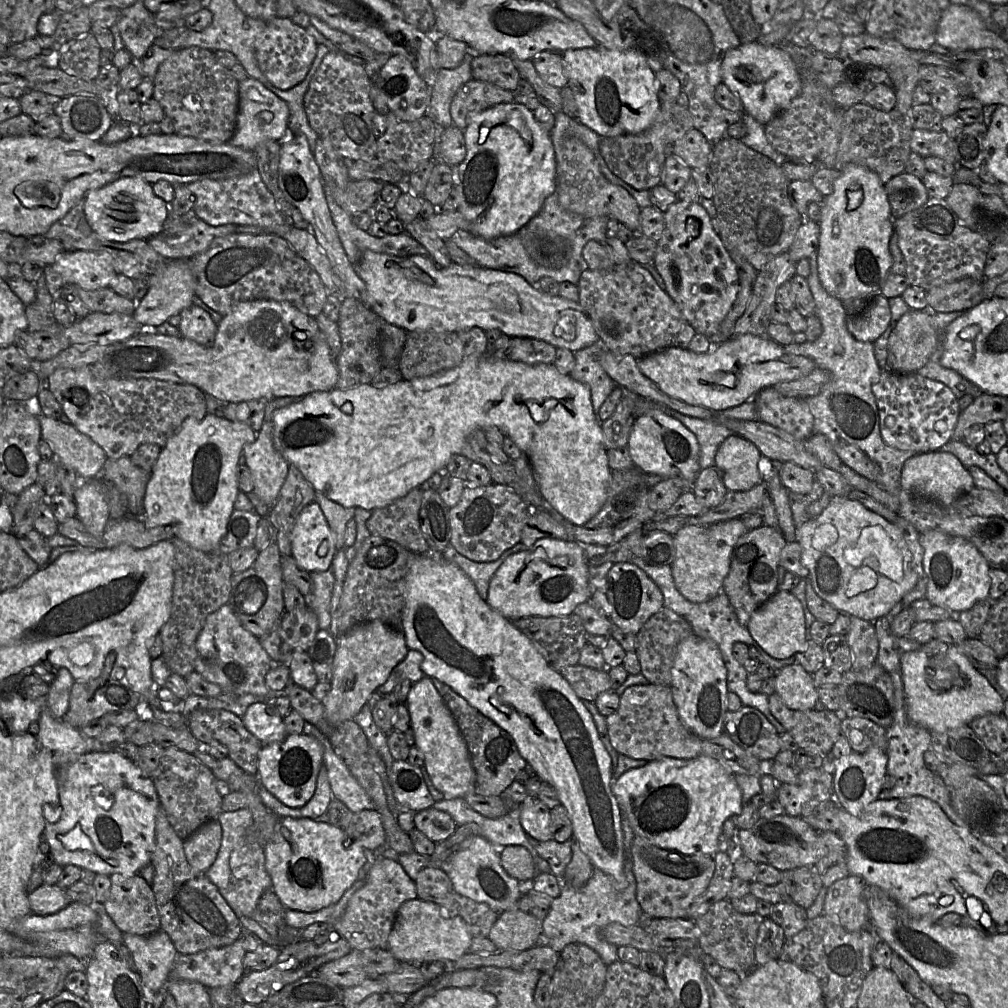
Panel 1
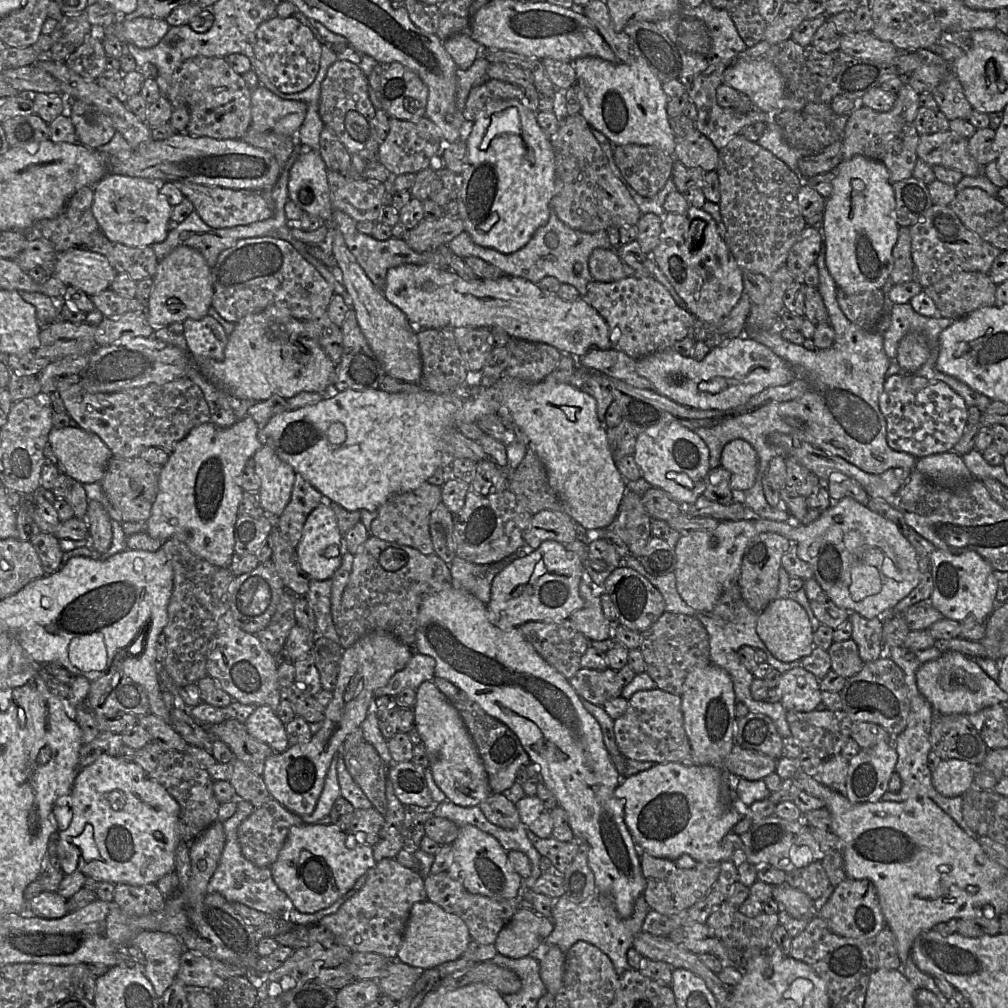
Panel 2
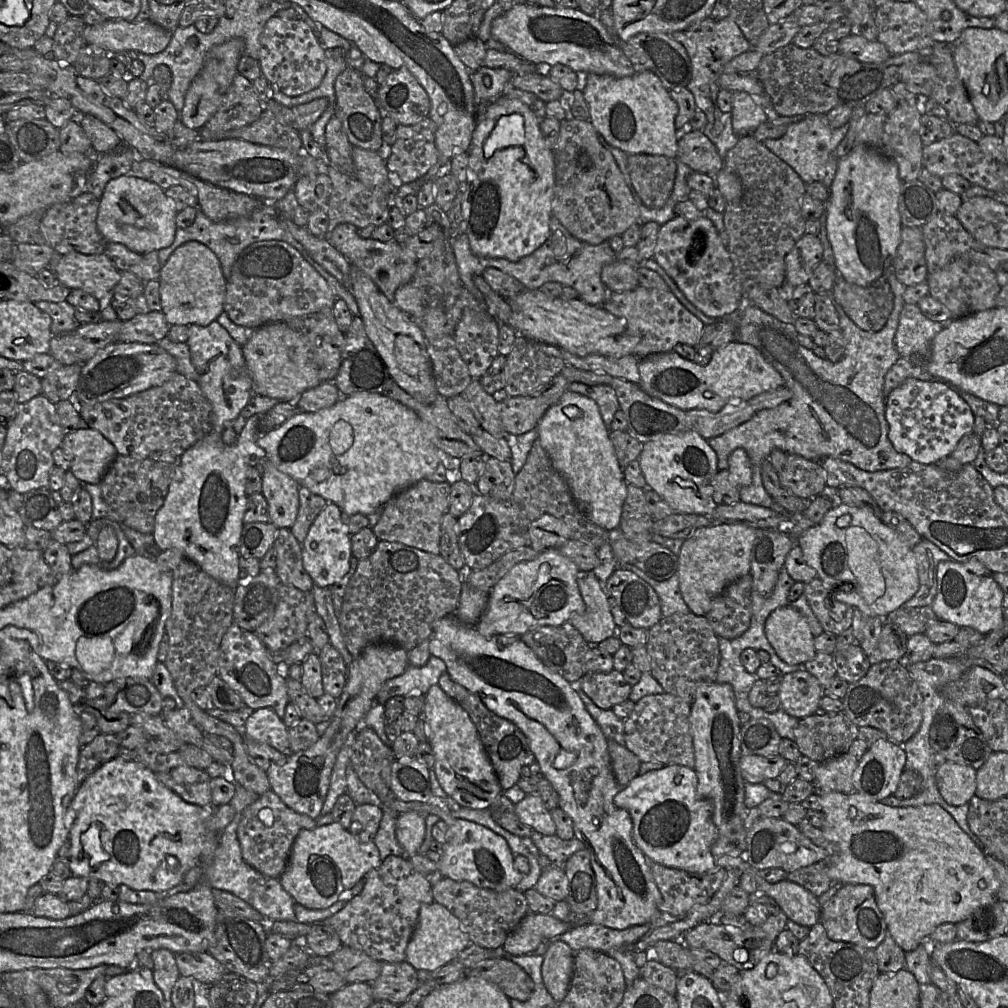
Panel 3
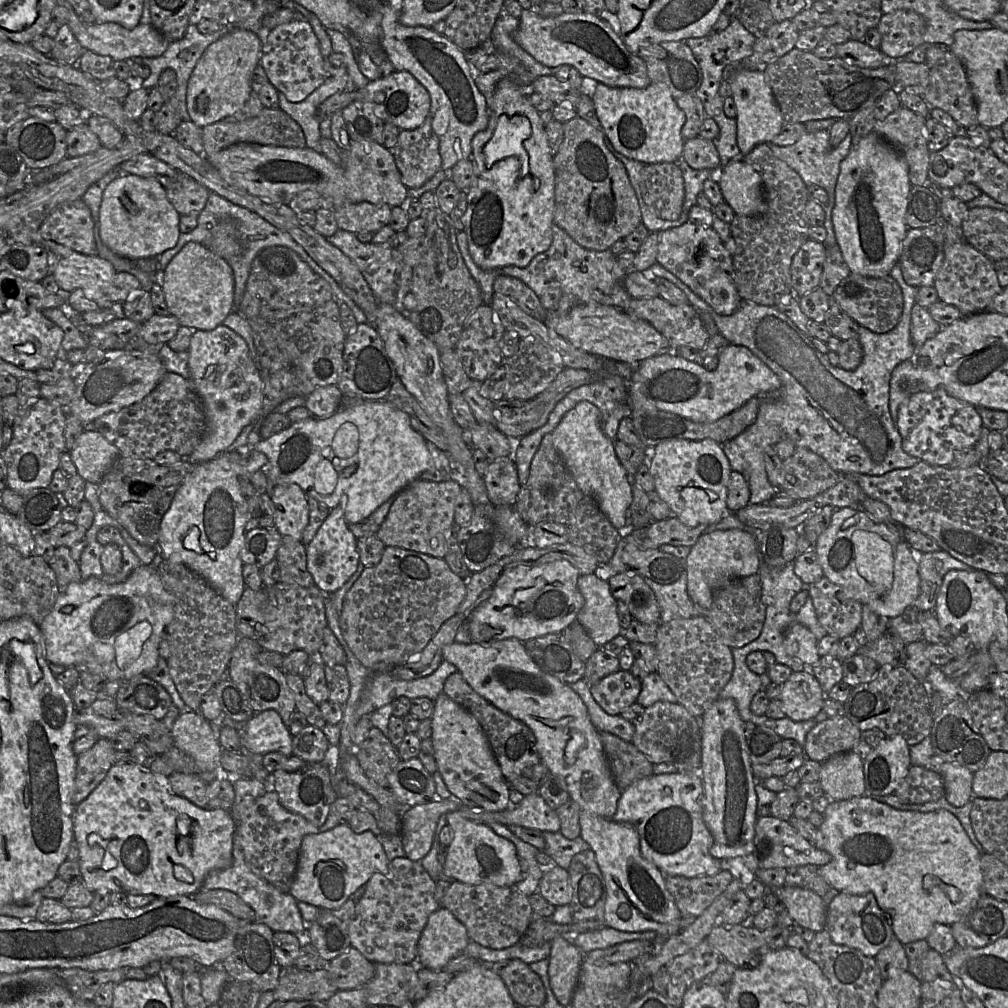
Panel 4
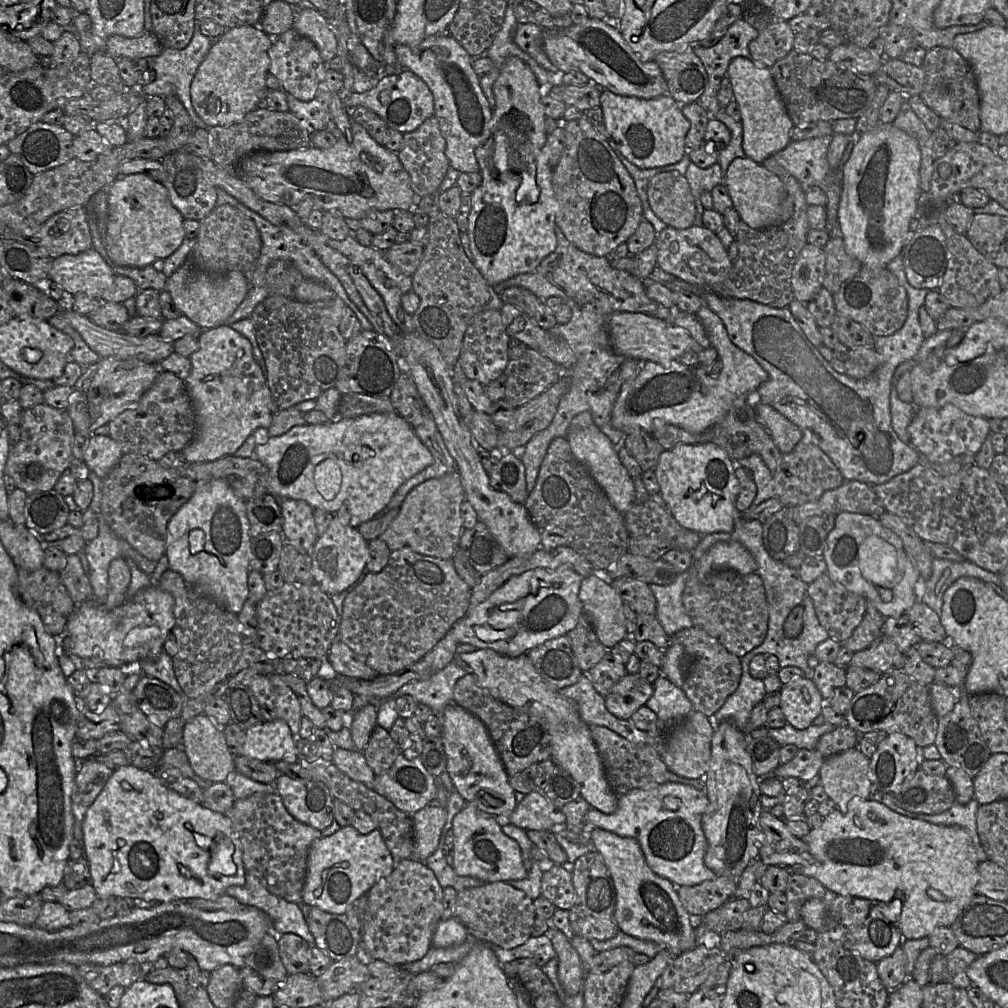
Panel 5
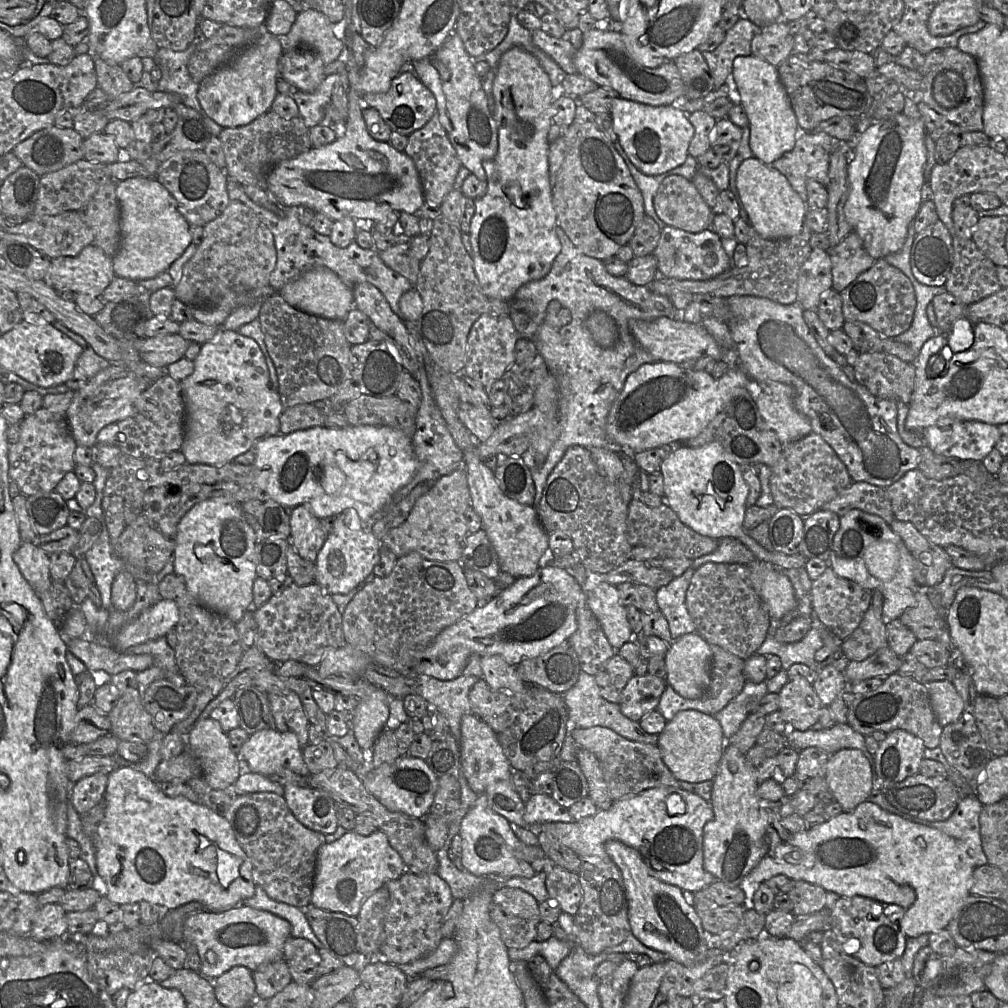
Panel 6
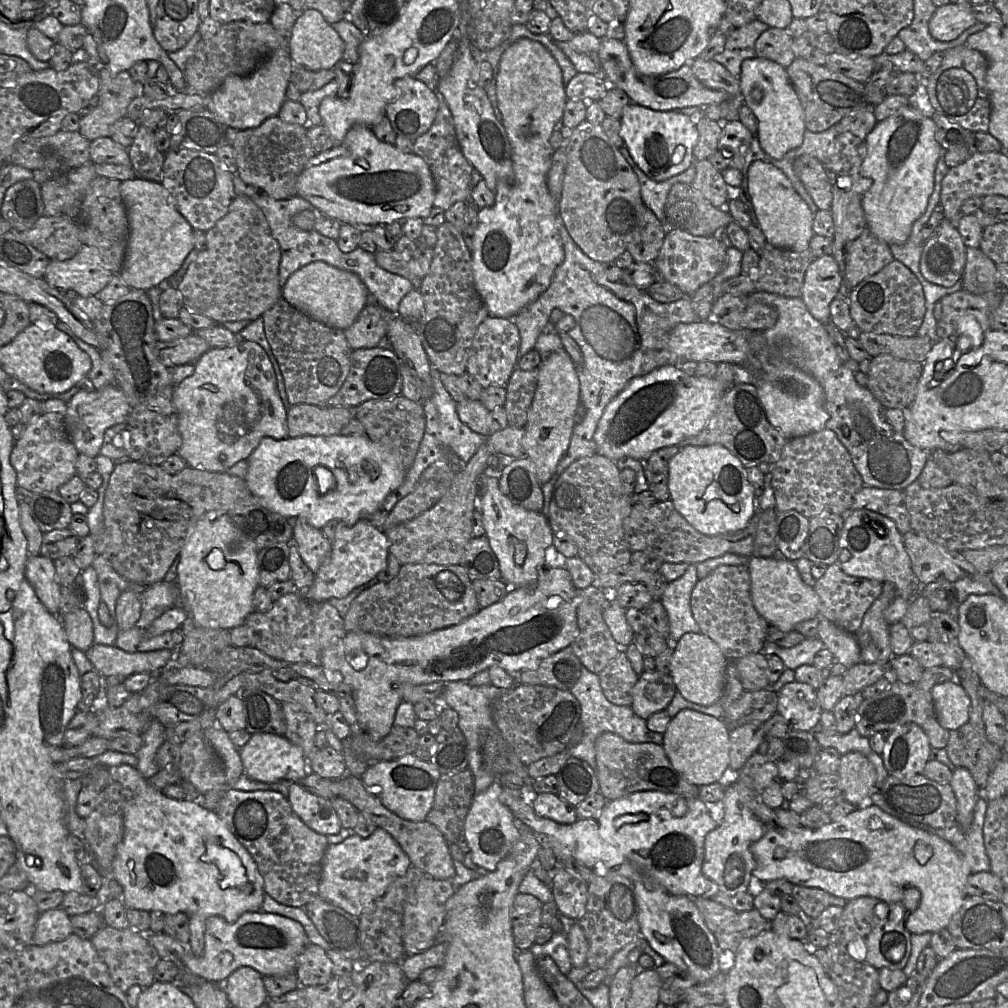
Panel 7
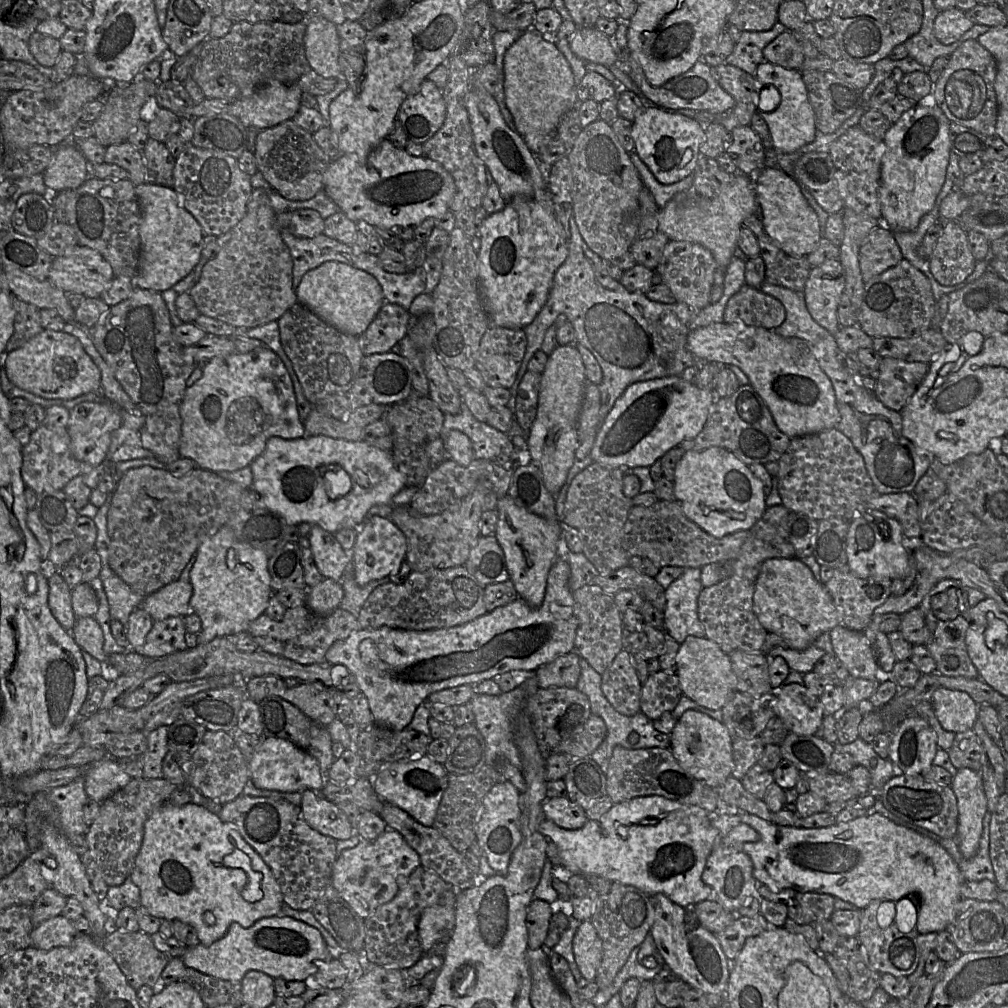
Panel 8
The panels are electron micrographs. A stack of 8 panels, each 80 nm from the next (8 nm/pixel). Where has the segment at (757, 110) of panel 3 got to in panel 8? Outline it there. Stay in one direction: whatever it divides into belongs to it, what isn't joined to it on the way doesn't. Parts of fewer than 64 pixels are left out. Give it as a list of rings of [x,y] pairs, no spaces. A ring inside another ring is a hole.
[[[765,60],[758,66],[755,78],[760,89],[774,86],[781,95],[781,102],[775,111],[760,113],[769,127],[773,149],[777,153],[792,153],[812,142],[817,132],[815,115],[801,72],[785,69]]]

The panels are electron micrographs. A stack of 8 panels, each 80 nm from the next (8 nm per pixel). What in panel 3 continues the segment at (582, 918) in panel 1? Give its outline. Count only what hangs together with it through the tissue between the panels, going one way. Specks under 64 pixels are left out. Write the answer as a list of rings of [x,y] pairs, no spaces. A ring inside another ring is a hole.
[[[586,923],[576,925],[558,937],[577,952],[589,948],[612,957],[621,965],[627,987],[641,977],[641,969],[634,962],[632,946],[649,930],[649,925],[636,925],[624,930]]]

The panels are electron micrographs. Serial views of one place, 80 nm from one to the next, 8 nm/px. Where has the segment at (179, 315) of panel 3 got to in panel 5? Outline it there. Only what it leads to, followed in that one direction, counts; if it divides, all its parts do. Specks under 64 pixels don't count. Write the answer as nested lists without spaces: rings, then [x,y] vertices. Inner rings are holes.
[[[188,260],[167,278],[165,289],[184,316],[206,330],[225,323],[247,295],[249,284],[247,278],[239,270],[215,275],[196,268]]]

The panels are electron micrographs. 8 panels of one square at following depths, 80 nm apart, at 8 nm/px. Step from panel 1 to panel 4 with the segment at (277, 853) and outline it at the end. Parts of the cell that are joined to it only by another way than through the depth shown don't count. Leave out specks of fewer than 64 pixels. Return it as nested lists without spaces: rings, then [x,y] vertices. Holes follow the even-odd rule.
[[[338,824],[325,832],[304,836],[289,893],[297,901],[320,909],[337,910],[374,874],[386,873],[388,863],[378,835],[370,831],[355,833],[350,826]]]

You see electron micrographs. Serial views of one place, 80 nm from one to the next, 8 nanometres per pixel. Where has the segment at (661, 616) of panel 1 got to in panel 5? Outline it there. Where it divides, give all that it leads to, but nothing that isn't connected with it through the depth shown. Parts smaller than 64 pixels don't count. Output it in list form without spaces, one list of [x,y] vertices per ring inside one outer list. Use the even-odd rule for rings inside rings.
[[[696,626],[680,630],[669,637],[671,644],[681,644],[689,659],[685,681],[681,687],[694,711],[713,716],[737,689],[741,674],[741,658],[729,652],[715,638]]]

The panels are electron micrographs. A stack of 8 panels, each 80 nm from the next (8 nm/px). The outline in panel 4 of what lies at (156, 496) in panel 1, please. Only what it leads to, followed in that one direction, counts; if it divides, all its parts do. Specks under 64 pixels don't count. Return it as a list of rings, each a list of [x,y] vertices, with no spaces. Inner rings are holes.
[[[259,415],[250,423],[254,423],[254,430],[249,435],[247,445],[196,464],[175,493],[170,508],[163,516],[157,543],[158,552],[162,553],[164,560],[187,566],[234,605],[246,587],[242,575],[242,552],[245,547],[248,498],[241,490],[239,474],[241,465],[245,465],[247,459],[250,464],[267,466],[266,455],[252,449],[260,441],[263,420],[263,415]]]

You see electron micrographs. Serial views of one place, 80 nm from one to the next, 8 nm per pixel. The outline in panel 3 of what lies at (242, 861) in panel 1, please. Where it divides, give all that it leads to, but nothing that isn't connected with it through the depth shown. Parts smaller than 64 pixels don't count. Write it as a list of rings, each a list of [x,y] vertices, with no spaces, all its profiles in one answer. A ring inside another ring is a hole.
[[[235,783],[235,794],[229,802],[229,804],[233,807],[235,811],[235,815],[233,820],[222,830],[220,834],[220,842],[214,852],[211,864],[208,867],[204,868],[204,881],[206,881],[208,885],[212,888],[231,892],[232,894],[240,897],[241,899],[249,903],[252,907],[254,907],[257,911],[259,911],[262,914],[264,922],[296,921],[294,911],[294,904],[296,902],[294,901],[292,896],[283,888],[279,879],[272,878],[258,872],[249,864],[247,864],[242,856],[240,844],[237,837],[237,828],[245,809],[248,806],[250,806],[253,802],[255,802],[258,798],[259,795],[255,792],[246,789],[238,783]]]

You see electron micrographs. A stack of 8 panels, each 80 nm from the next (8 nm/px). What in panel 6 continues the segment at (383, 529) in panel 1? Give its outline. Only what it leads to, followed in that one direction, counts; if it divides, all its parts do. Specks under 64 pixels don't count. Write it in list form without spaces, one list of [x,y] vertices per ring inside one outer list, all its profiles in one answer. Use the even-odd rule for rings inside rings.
[[[464,468],[442,476],[421,496],[405,522],[391,529],[382,539],[397,557],[417,552],[428,560],[460,561],[466,536],[469,534],[465,512],[471,506],[471,496]]]

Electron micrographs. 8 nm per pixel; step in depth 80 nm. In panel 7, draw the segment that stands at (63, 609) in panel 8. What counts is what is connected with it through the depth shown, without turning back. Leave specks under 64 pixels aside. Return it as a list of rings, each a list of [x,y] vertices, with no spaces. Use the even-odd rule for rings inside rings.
[[[41,553],[30,555],[25,567],[25,576],[46,609],[53,615],[59,614],[62,586],[56,575],[53,560]]]

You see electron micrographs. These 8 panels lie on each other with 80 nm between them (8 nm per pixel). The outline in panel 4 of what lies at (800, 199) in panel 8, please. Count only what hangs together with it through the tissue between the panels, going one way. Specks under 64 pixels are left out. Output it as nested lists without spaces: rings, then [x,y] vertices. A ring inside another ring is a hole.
[[[742,159],[728,163],[720,173],[719,186],[724,201],[737,215],[761,216],[766,211],[762,179]]]

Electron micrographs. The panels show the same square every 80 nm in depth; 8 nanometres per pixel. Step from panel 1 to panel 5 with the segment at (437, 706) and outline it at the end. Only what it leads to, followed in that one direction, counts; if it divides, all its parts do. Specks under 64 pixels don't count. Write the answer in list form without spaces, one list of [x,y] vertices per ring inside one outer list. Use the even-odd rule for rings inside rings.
[[[452,703],[443,711],[441,737],[447,756],[446,772],[456,790],[467,803],[474,803],[480,811],[494,816],[502,826],[508,824],[507,817],[514,811],[518,803],[515,799],[515,791],[509,783],[510,776],[507,774],[483,722],[459,705]]]

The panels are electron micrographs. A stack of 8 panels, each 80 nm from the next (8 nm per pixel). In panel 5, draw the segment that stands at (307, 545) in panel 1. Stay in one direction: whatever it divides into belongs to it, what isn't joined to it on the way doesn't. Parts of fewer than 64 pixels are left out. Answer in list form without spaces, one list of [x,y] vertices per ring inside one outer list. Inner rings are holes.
[[[334,514],[327,530],[318,537],[311,554],[311,573],[315,583],[328,595],[339,594],[352,585],[366,568],[369,559],[368,541],[357,528],[348,524],[348,518]]]

